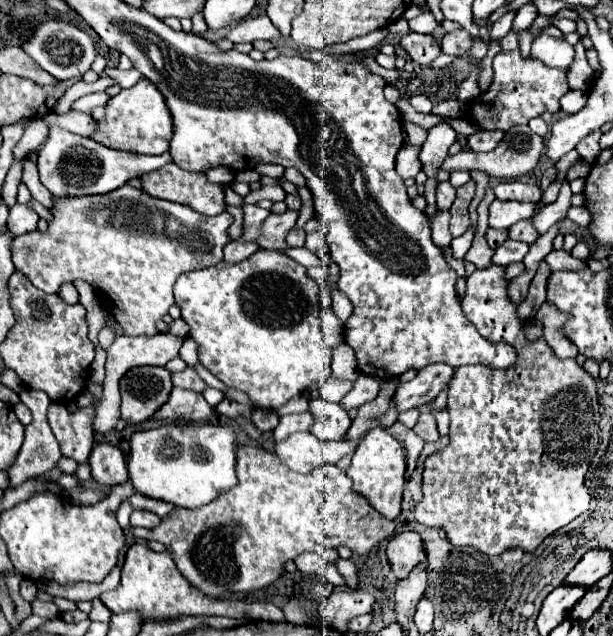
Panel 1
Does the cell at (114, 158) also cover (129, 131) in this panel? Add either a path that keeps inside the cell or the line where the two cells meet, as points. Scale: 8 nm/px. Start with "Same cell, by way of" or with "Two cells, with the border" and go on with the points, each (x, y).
Two cells, with the border (95, 138), (102, 145), (124, 151), (138, 152), (146, 155), (162, 155), (162, 153), (169, 152)

